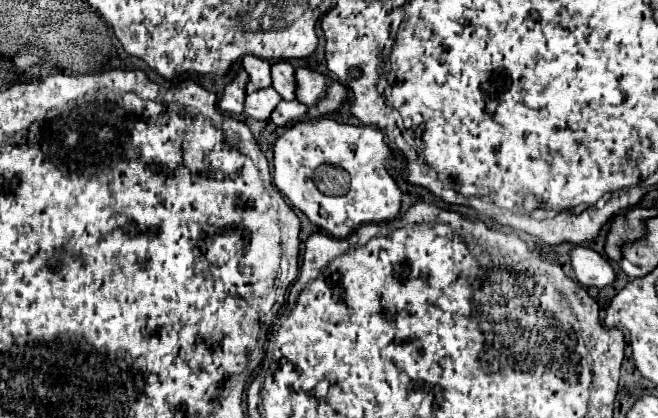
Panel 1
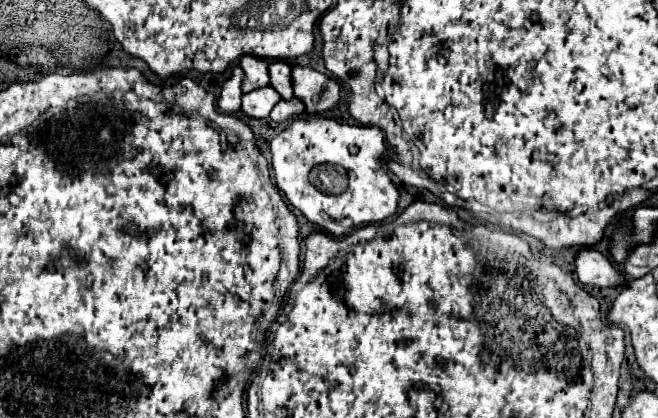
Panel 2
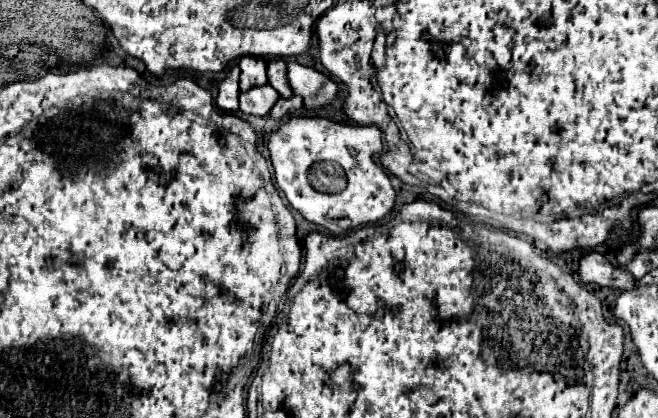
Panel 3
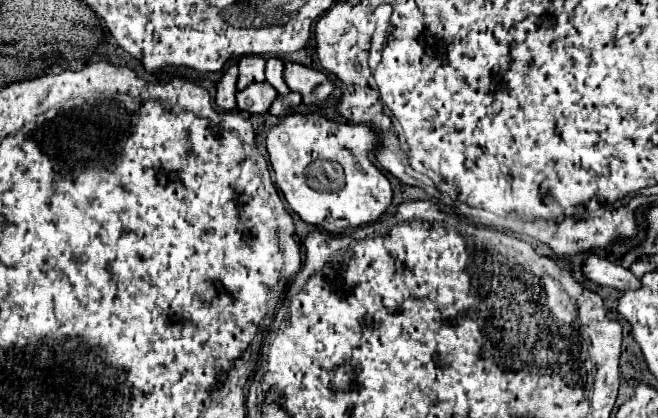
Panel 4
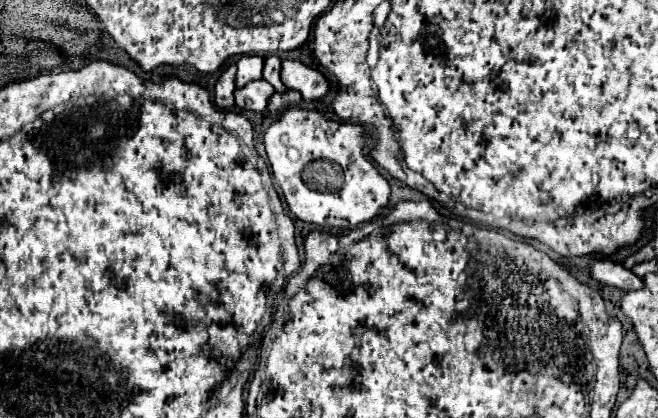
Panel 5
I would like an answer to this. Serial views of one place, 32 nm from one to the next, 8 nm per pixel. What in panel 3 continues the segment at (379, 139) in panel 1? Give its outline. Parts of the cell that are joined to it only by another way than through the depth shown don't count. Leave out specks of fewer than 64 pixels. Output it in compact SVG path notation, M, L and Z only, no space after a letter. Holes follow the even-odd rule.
M322 116L290 118L276 134L270 136L268 148L274 166L276 186L284 192L290 206L296 208L308 222L326 228L334 236L344 236L362 224L380 222L394 210L396 190L382 164L376 162L376 156L384 150L382 132L376 126L338 124Z

